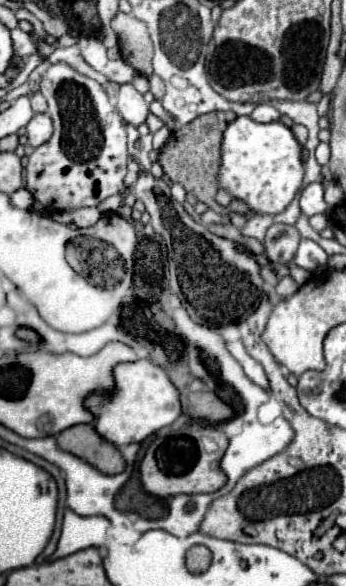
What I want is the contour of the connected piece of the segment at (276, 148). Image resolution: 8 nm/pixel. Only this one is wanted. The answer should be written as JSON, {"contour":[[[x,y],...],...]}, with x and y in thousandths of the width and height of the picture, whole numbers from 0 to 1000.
{"contour":[[[688,200],[659,213],[642,241],[636,316],[659,323],[671,336],[705,343],[751,367],[798,367],[815,363],[855,336],[873,319],[873,305],[873,251],[827,213],[809,206],[763,213],[728,206],[723,200]]]}

